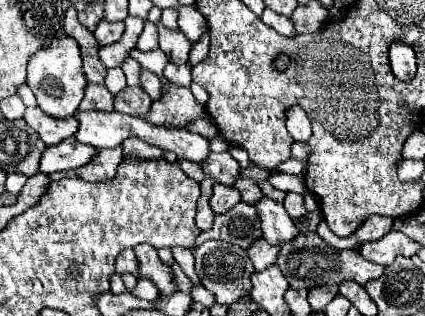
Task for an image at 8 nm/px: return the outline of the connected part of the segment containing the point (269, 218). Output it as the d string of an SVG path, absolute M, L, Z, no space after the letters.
M262 199L260 203L256 203L256 207L258 207L264 239L270 245L284 245L298 235L298 229L282 203L276 203L272 199Z

